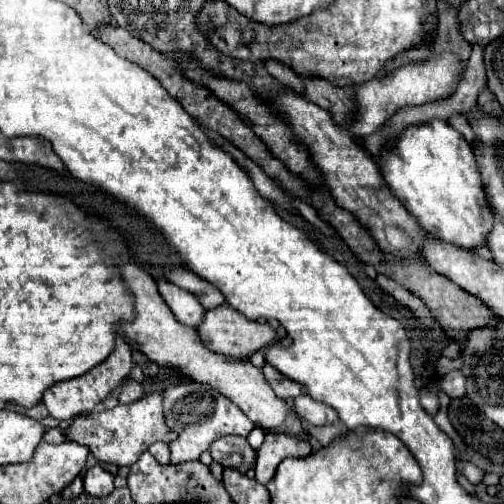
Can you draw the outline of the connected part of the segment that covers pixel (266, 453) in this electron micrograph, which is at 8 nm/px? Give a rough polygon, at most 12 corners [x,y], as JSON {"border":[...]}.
{"border":[[266,434],[254,466],[268,484],[284,458],[304,458],[312,444],[290,434]]}

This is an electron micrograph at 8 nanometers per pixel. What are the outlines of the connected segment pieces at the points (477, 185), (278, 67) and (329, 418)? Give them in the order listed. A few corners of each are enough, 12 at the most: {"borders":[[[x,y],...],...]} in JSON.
{"borders":[[[446,120],[380,158],[428,234],[466,250],[494,218],[472,146]],[[266,62],[268,70],[284,86],[304,92],[304,80],[288,66]],[[308,394],[296,398],[296,414],[314,426],[338,420],[330,406],[312,400]]]}

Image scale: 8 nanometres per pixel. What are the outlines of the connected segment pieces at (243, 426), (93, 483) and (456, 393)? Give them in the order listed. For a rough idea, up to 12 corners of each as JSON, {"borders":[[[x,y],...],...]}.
{"borders":[[[208,384],[162,394],[178,432],[170,462],[198,460],[222,436],[248,436],[252,420]],[[100,466],[84,476],[90,496],[108,496],[114,490],[114,476]],[[462,370],[442,376],[442,390],[450,398],[462,398],[466,376]]]}

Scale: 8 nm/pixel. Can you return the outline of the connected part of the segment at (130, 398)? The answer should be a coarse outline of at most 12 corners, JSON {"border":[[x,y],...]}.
{"border":[[130,380],[120,394],[120,404],[132,404],[144,396],[138,382]]}

